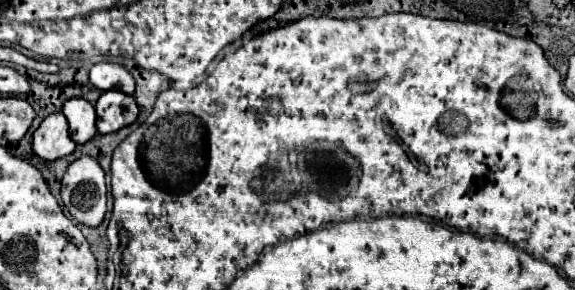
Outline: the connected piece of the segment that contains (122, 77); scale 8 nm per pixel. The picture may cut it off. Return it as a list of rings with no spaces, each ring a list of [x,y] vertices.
[[[116,62],[94,64],[92,70],[90,70],[90,82],[102,92],[118,88],[118,90],[124,90],[126,94],[134,94],[132,74],[124,66],[116,64]]]

